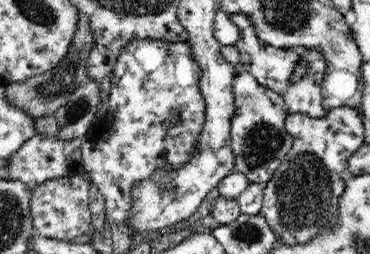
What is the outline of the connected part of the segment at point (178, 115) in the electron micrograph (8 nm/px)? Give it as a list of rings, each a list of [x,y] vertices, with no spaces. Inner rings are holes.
[[[131,39],[115,61],[111,79],[107,113],[95,123],[81,140],[82,168],[105,196],[105,220],[122,226],[132,217],[132,188],[149,180],[158,170],[177,170],[185,166],[197,152],[197,137],[205,123],[205,98],[199,90],[201,68],[191,56],[187,42],[163,39]]]

